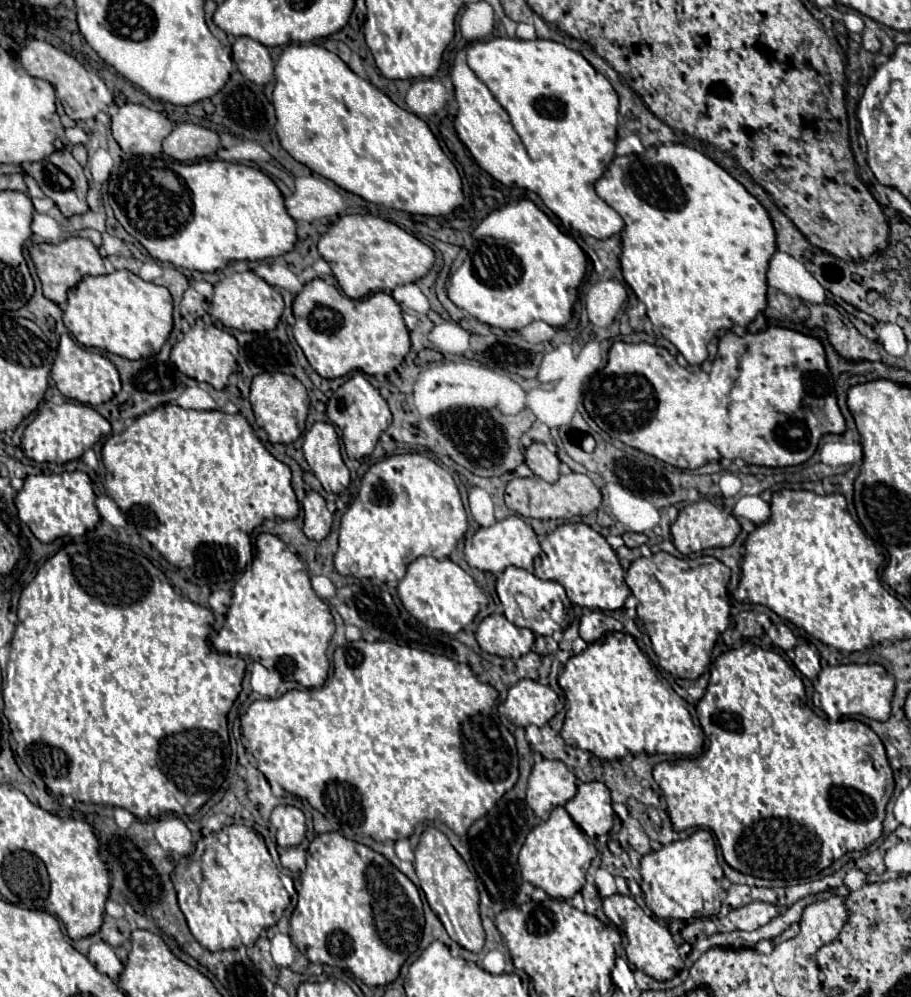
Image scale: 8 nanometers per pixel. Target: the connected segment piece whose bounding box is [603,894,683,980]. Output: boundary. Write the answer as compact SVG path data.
M623 894L609 896L603 900L603 910L616 927L623 928L623 933L627 936L625 952L627 952L629 962L635 964L637 970L643 970L655 980L671 980L675 974L679 974L679 970L683 968L683 960L677 952L677 944L671 932L665 926L657 924L651 916L647 916L633 898L623 896Z

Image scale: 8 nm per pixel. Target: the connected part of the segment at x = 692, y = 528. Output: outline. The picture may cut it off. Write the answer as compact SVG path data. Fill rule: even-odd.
M699 500L695 504L685 506L683 510L679 510L677 520L671 524L673 544L681 554L693 554L693 552L699 552L705 548L717 548L717 546L731 546L739 532L741 532L739 522L709 500Z

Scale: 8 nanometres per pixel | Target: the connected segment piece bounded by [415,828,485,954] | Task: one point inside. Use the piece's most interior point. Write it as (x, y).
(444, 876)

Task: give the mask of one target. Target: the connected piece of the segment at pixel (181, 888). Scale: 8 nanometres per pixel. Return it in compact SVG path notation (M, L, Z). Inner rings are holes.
M228 825L219 832L201 837L195 844L195 852L179 860L177 868L171 874L171 882L177 890L179 906L187 918L191 934L201 946L211 952L253 946L263 930L277 924L289 904L289 894L279 880L279 870L273 864L263 838L253 828L245 825Z

